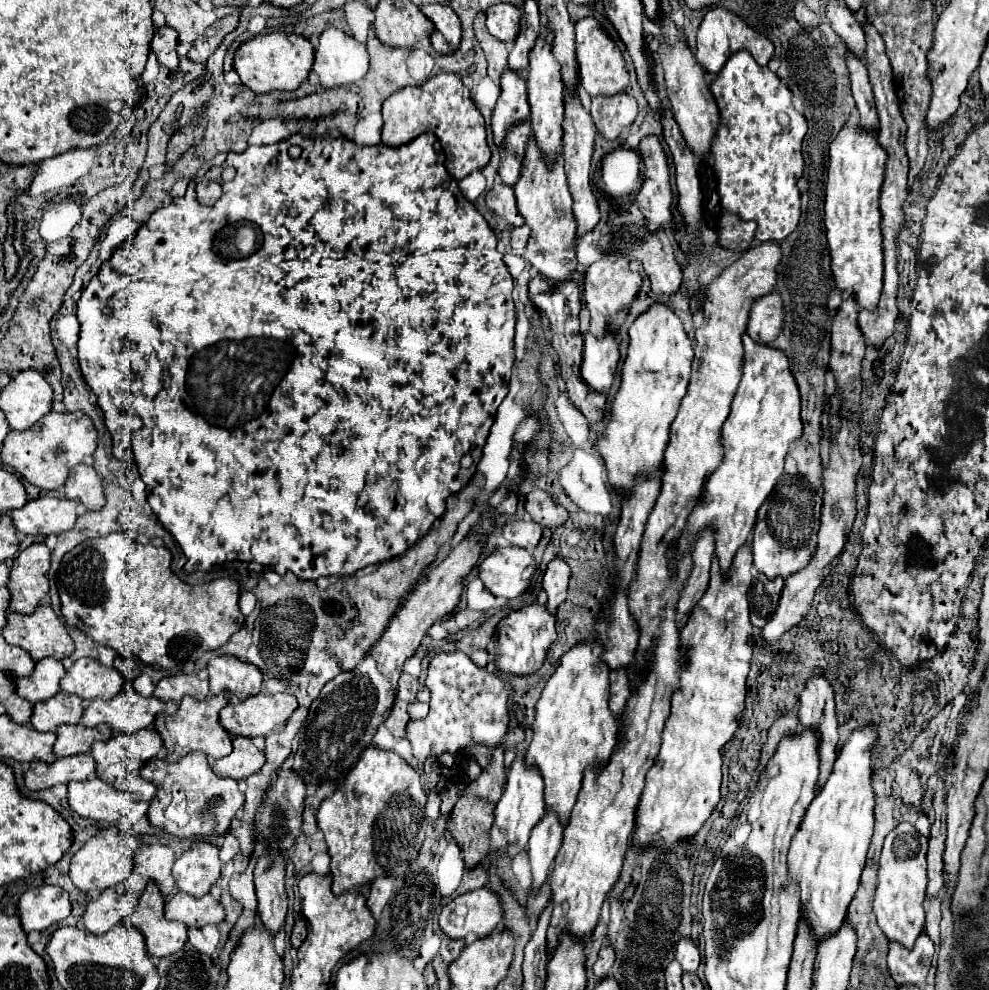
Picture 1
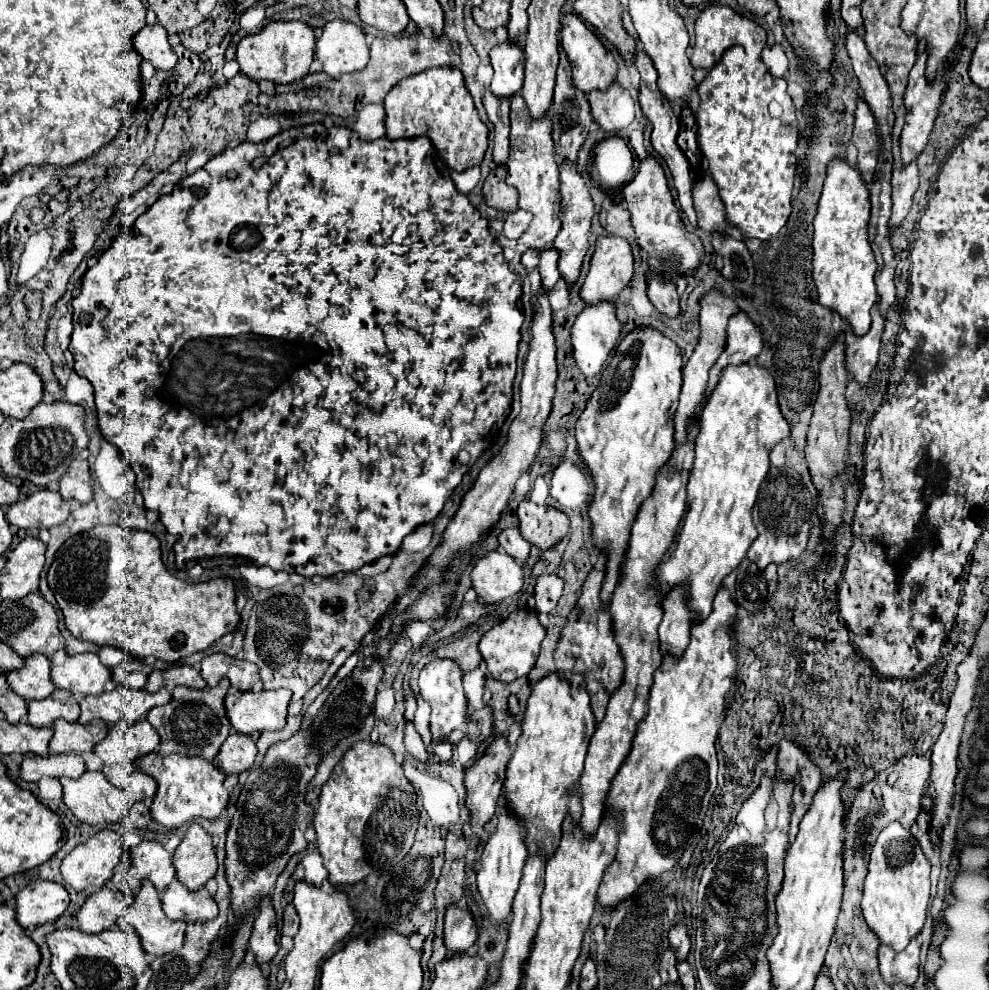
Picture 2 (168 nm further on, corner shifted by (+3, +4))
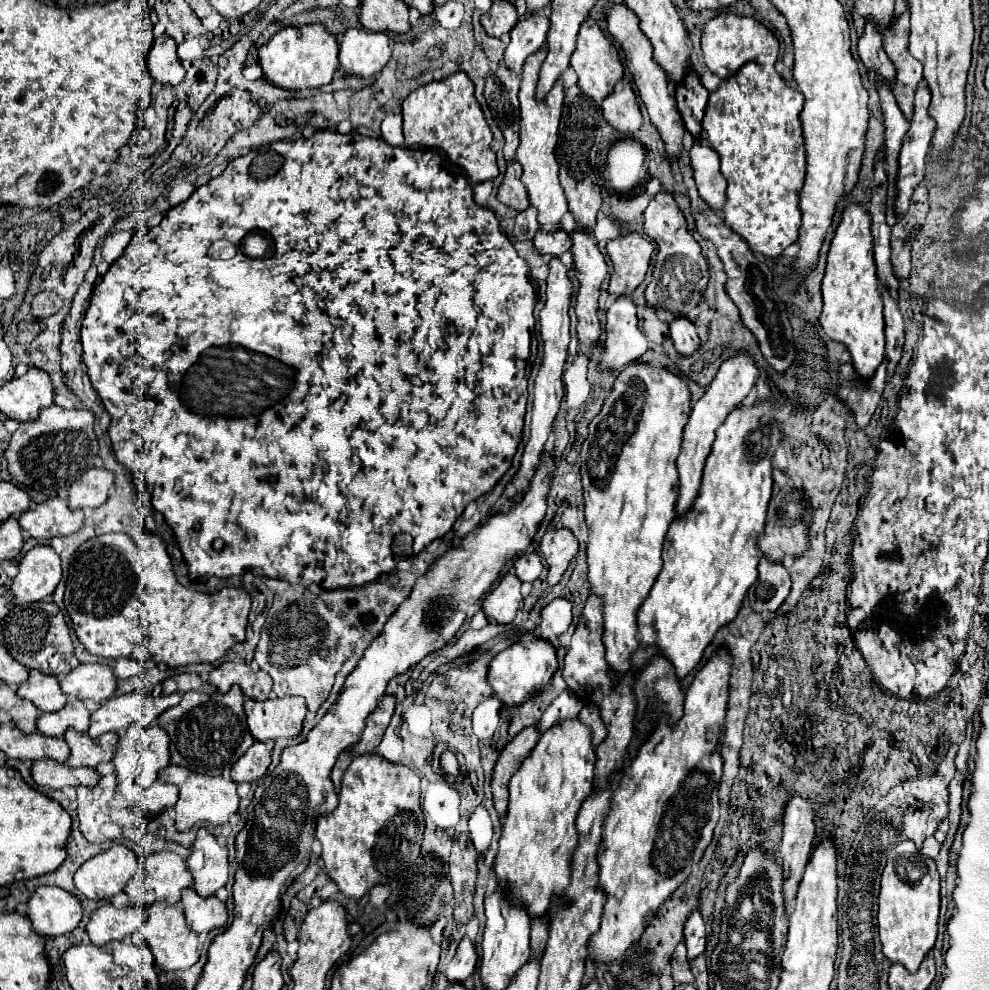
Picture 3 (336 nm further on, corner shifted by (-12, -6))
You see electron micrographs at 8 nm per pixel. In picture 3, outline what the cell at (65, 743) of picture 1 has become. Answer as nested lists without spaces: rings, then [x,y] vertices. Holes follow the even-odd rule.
[[[68,728],[64,734],[64,740],[70,746],[70,758],[66,760],[68,766],[96,768],[96,764],[108,762],[114,758],[118,734],[106,732],[100,738],[90,738],[88,734],[82,734],[82,732],[76,732],[74,728]]]

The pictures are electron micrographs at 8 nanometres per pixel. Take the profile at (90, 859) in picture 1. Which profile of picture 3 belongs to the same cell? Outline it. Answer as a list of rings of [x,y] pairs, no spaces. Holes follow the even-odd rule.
[[[114,844],[106,852],[86,860],[78,868],[74,884],[86,898],[106,900],[122,892],[139,867],[136,854],[128,846]]]

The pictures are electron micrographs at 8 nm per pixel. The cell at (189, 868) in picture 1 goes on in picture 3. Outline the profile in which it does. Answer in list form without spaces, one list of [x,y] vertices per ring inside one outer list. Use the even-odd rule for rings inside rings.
[[[204,828],[198,830],[186,864],[194,876],[194,890],[204,898],[212,896],[228,880],[228,852]]]

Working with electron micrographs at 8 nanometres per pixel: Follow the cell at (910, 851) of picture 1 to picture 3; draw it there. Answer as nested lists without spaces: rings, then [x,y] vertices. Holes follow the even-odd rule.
[[[904,840],[888,856],[882,872],[882,888],[878,894],[878,934],[882,954],[890,962],[902,964],[906,970],[916,972],[938,934],[940,910],[940,876],[934,860],[920,854],[912,840]]]

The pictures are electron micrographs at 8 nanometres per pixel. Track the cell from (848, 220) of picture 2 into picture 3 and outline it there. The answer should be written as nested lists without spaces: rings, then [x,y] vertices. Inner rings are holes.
[[[850,204],[844,210],[842,222],[836,228],[826,274],[822,282],[822,298],[824,308],[820,314],[820,326],[828,338],[846,346],[852,356],[852,366],[860,378],[872,378],[876,368],[886,358],[884,354],[884,318],[882,318],[882,302],[880,290],[876,282],[876,264],[872,258],[872,232],[868,212]]]

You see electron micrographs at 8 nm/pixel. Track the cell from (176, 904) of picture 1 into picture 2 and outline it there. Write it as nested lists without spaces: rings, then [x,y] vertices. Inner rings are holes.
[[[173,880],[163,894],[163,912],[171,920],[207,922],[217,918],[217,902],[205,888],[191,892],[179,880]]]

